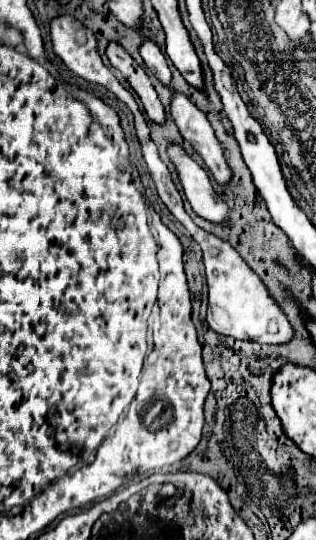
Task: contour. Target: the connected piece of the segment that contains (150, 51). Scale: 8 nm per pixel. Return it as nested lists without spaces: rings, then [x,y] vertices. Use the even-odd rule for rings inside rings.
[[[143,39],[139,53],[141,53],[147,69],[149,69],[165,87],[169,87],[169,85],[171,85],[171,71],[169,71],[169,67],[167,67],[167,59],[165,59],[165,55],[161,53],[161,49],[159,49],[153,41]]]

